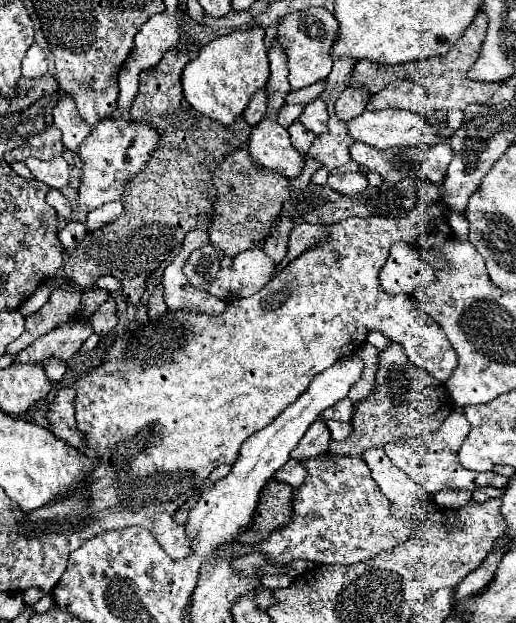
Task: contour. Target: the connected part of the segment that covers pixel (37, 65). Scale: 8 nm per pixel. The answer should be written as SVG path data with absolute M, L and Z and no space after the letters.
M32 45L22 59L22 75L28 79L34 79L34 77L42 77L46 73L48 73L46 55L42 53L42 49L38 45Z

